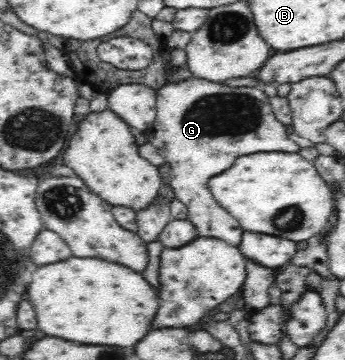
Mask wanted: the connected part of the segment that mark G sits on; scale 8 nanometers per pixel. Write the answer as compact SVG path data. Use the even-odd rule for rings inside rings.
M189 78L177 84L165 84L156 90L156 119L148 136L149 142L157 148L157 152L169 164L169 186L174 196L177 192L197 188L201 182L205 184L211 176L222 173L229 166L233 166L235 158L253 152L287 152L297 153L299 145L289 139L286 124L282 123L273 113L270 97L261 86L225 86L220 82L204 78Z

